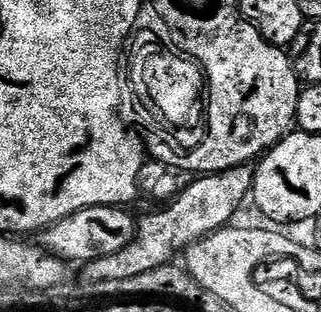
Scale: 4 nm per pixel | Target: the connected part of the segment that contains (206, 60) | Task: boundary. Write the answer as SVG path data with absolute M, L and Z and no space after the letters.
M244 20L243 26L209 28L209 40L207 36L203 36L203 44L183 44L176 48L178 53L197 61L207 79L207 131L205 141L190 156L184 157L184 171L193 172L189 174L226 172L264 156L294 127L297 103L303 87L293 68L292 59L288 55L285 57L278 45L266 42L248 20Z

